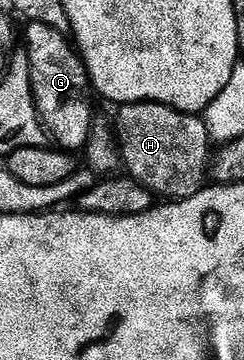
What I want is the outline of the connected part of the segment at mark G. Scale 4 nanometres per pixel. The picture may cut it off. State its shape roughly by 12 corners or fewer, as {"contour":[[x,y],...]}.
{"contour":[[27,23],[39,118],[65,152],[91,132],[93,88],[72,40]]}

